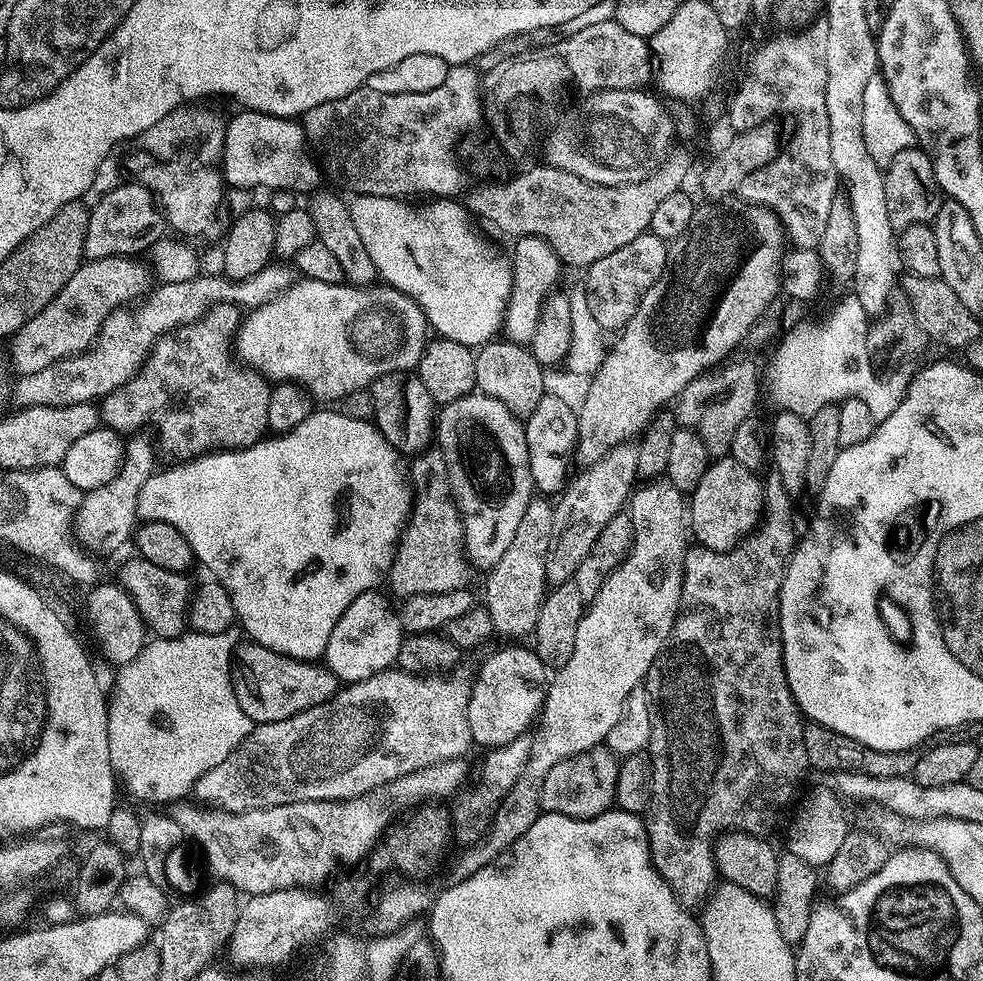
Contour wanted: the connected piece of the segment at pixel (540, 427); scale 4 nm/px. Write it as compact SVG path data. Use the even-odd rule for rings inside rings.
M546 394L542 402L538 402L538 410L534 410L534 414L526 417L524 433L530 454L530 474L537 493L559 494L564 491L570 479L578 438L576 413L577 409L573 405L571 408L562 397Z

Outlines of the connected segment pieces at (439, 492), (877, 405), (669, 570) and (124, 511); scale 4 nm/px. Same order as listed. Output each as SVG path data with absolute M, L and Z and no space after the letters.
M425 450L410 464L410 487L414 493L412 511L405 525L392 566L386 577L393 597L436 594L458 590L469 583L470 565L464 551L464 522L452 496L450 474L443 451Z
M847 294L825 316L820 316L817 320L804 320L801 324L796 324L780 340L780 345L776 348L776 353L772 356L772 361L768 364L768 376L766 372L766 396L777 404L780 412L809 417L822 406L827 404L839 405L842 400L858 398L858 402L863 402L870 409L870 415L877 421L890 418L894 410L904 401L904 392L895 392L884 380L876 380L877 369L868 357L866 342L870 327L870 318L862 310L862 302L854 294Z
M648 482L640 487L630 497L630 515L634 522L632 548L625 560L610 574L610 578L602 582L602 590L598 590L596 599L587 605L584 617L578 622L578 634L574 638L574 658L570 658L566 666L555 669L553 676L556 677L553 680L551 677L544 693L544 707L538 717L539 723L531 733L530 758L526 758L526 766L522 766L518 782L514 782L494 813L497 830L504 832L505 845L518 842L518 838L522 838L522 834L526 834L526 830L530 830L530 826L534 826L534 822L542 814L540 799L546 774L563 759L582 754L583 751L607 741L610 730L614 730L624 712L626 698L643 685L650 666L667 644L676 615L681 610L684 551L690 547L690 512L686 507L686 496L667 482Z
M132 438L127 441L124 451L124 462L120 472L106 486L98 486L94 490L83 493L74 521L74 535L77 544L89 553L116 552L124 543L133 539L138 527L138 494L142 494L142 486L157 471L157 453L153 445L144 440Z

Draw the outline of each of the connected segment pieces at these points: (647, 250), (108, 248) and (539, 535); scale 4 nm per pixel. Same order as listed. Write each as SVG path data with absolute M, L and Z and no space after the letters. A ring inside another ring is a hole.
M646 231L638 238L634 238L634 242L626 242L626 246L614 250L614 254L598 258L598 262L594 262L586 269L585 276L588 277L582 280L586 299L595 321L605 333L619 333L620 329L626 326L626 322L634 318L642 298L663 274L668 261L668 250L669 245L665 241Z
M135 182L117 183L116 187L111 188L102 198L102 202L91 205L88 213L88 225L86 226L86 246L84 254L88 260L98 258L110 258L111 256L135 257L135 252L151 249L153 244L157 244L166 236L166 219L161 205L156 196L144 184Z
M534 496L527 504L522 522L506 554L498 558L493 568L487 569L488 581L484 584L484 600L492 618L493 629L506 636L524 636L535 633L538 610L550 585L546 578L546 554L550 550L550 538L554 534L554 506L547 497Z

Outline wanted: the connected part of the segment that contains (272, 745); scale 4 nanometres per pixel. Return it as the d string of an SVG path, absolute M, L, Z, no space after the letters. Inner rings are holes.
M397 666L387 668L385 672L374 674L365 680L359 680L353 684L341 687L326 702L314 706L310 710L302 710L290 718L282 718L282 722L270 722L269 724L257 724L253 727L249 736L236 747L222 762L211 765L202 774L197 782L194 794L199 801L212 806L220 807L229 812L258 811L260 808L273 808L274 806L286 806L290 802L302 802L303 800L352 800L355 796L366 794L383 784L394 782L414 770L420 770L431 764L437 764L443 760L456 760L463 757L468 747L473 747L474 741L470 734L470 722L468 721L468 697L462 694L460 688L452 680L443 680L440 674L417 674L405 672Z

